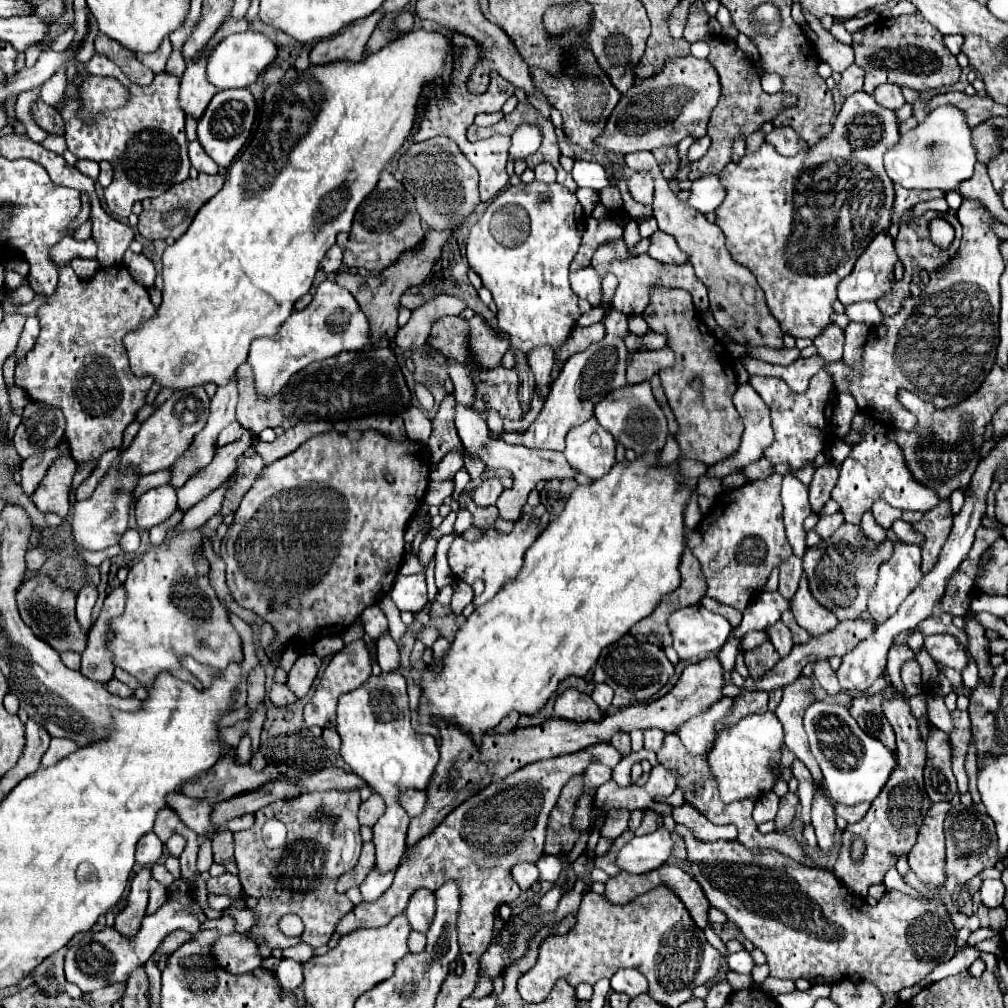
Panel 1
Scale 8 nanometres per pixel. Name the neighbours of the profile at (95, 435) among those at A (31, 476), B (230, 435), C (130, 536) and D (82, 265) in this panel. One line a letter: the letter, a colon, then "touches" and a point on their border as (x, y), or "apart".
A: touches (67, 445)
B: apart
C: apart
D: touches (82, 278)

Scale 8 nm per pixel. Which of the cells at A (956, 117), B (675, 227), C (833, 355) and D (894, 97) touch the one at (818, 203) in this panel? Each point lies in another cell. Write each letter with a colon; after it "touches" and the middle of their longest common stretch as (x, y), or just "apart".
A: touches (884, 164)
B: touches (753, 276)
C: touches (822, 330)
D: touches (881, 104)

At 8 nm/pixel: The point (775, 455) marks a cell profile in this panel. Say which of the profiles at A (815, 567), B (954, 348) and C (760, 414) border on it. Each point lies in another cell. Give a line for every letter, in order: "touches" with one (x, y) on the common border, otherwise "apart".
A: apart
B: touches (833, 379)
C: touches (769, 414)

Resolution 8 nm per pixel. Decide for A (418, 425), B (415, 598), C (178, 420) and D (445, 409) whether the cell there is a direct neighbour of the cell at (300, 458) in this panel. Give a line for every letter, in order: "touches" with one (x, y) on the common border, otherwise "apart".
A: touches (416, 442)
B: touches (393, 584)
C: apart
D: touches (429, 453)

